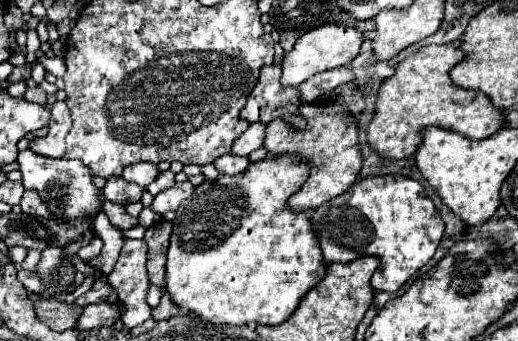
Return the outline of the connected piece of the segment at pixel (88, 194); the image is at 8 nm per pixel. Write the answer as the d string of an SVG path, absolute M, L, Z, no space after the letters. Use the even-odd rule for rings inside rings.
M25 149L19 153L17 163L19 169L23 171L25 189L37 189L41 199L49 205L53 213L61 213L69 219L81 219L85 213L95 217L99 213L99 205L101 205L101 201L97 199L99 189L91 183L91 173L81 161L49 159L33 153L31 149Z

